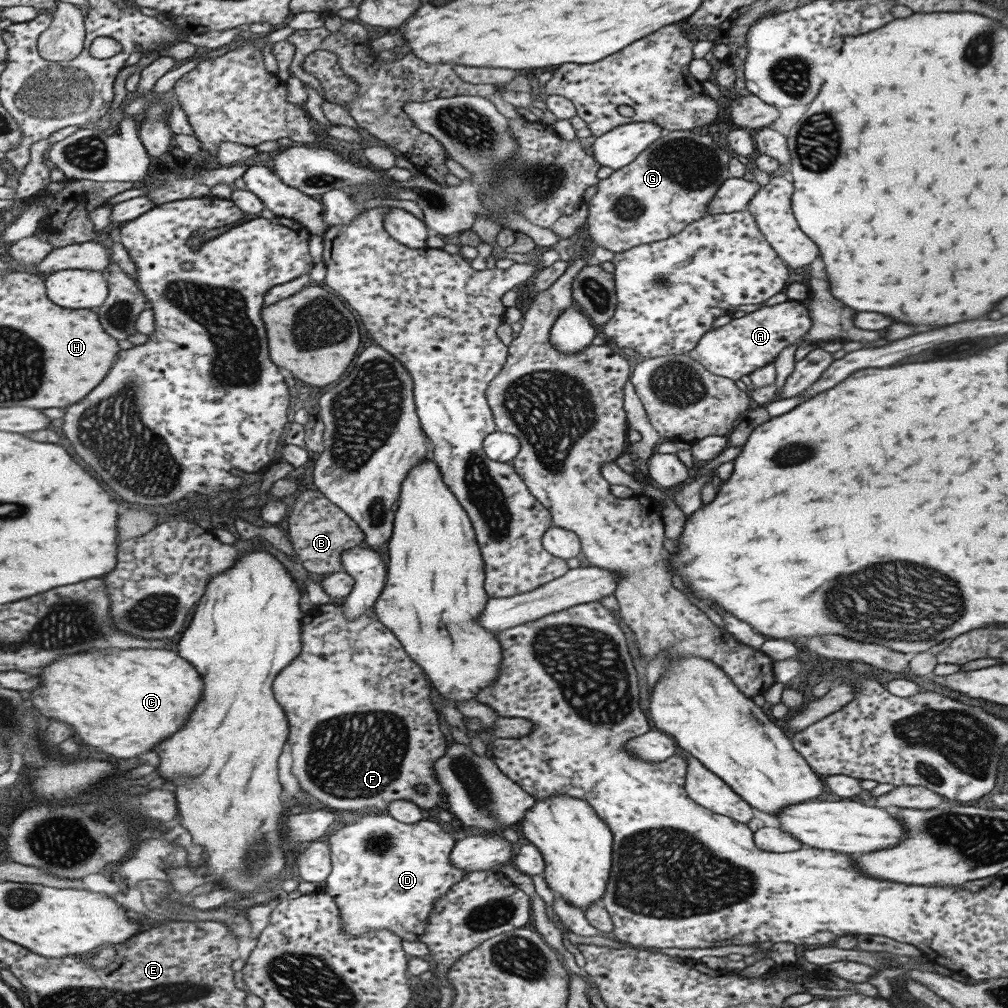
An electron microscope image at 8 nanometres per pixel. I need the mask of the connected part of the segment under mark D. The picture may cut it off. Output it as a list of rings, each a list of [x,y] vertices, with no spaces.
[[[388,812],[382,815],[365,815],[332,834],[328,843],[332,850],[333,870],[327,877],[324,891],[333,895],[340,906],[346,933],[357,936],[370,930],[387,929],[405,940],[421,941],[434,904],[470,873],[453,865],[452,850],[456,842],[437,821],[423,819],[409,824],[399,822]]]

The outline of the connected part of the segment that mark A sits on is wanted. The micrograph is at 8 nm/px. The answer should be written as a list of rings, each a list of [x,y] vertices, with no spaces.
[[[786,300],[760,307],[739,318],[732,317],[729,323],[709,329],[687,354],[711,374],[730,378],[731,381],[740,380],[741,376],[773,362],[785,346],[798,345],[811,323],[805,302]]]

